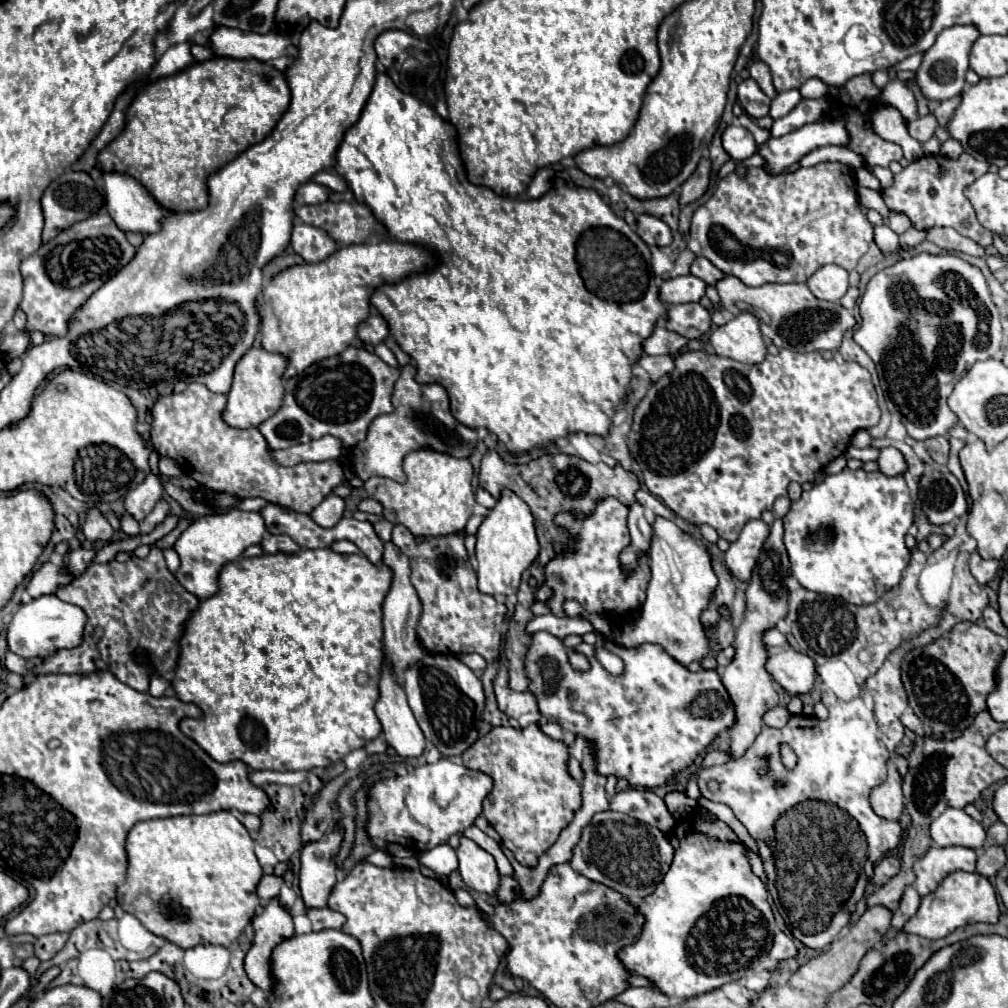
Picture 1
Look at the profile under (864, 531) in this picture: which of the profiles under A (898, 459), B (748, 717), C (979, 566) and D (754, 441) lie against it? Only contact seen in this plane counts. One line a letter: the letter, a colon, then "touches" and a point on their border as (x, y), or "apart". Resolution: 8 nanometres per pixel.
A: touches (887, 475)
B: touches (785, 545)
C: apart
D: touches (811, 482)

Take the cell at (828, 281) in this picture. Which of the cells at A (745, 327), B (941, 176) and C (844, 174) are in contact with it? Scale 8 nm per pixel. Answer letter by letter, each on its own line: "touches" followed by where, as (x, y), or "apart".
A: apart
B: apart
C: touches (824, 265)

